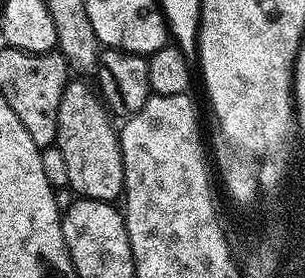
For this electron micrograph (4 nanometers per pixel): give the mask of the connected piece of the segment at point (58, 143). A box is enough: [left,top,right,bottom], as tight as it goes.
[54,81,124,203]

